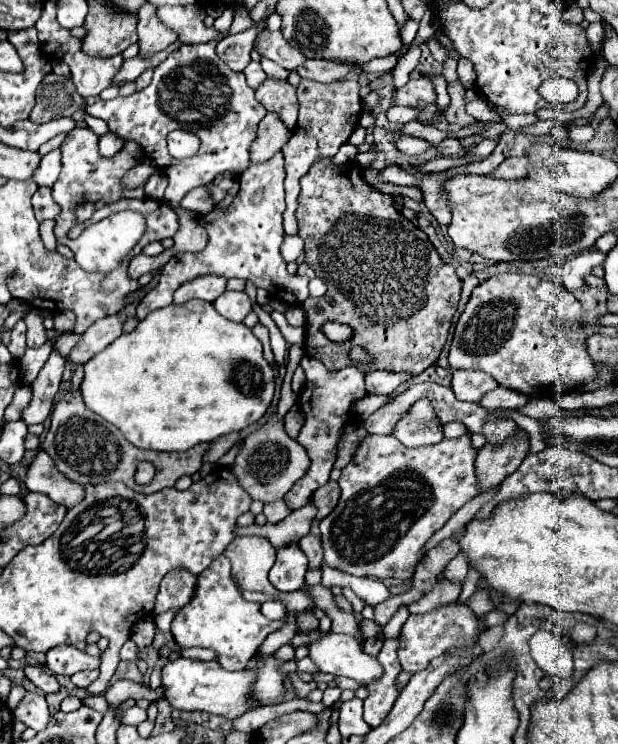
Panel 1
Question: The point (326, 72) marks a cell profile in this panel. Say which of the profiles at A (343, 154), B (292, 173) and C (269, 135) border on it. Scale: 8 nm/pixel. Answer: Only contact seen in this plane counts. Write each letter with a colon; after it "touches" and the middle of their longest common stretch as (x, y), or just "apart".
A: apart
B: touches (324, 82)
C: apart

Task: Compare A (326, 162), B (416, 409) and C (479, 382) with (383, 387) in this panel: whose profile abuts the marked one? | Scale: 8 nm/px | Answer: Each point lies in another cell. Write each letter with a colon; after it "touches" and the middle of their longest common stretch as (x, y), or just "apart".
A: touches (390, 371)
B: apart
C: apart

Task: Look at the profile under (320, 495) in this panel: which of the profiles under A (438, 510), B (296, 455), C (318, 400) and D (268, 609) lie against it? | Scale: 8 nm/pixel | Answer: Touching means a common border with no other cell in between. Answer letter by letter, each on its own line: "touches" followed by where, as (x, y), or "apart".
A: touches (336, 503)
B: apart
C: touches (318, 487)
D: apart

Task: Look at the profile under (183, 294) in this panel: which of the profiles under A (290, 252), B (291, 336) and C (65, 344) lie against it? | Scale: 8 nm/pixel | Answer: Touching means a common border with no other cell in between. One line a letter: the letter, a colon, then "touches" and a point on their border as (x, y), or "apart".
A: apart
B: apart
C: apart

